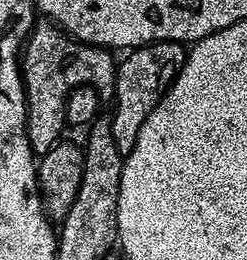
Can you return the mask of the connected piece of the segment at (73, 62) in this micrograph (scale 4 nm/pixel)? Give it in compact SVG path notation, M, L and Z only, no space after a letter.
M38 20L22 48L20 69L26 89L26 135L35 155L41 156L63 141L62 129L68 126L66 101L70 93L81 86L93 86L102 96L113 91L116 58L102 46L89 46L71 38L54 22Z

